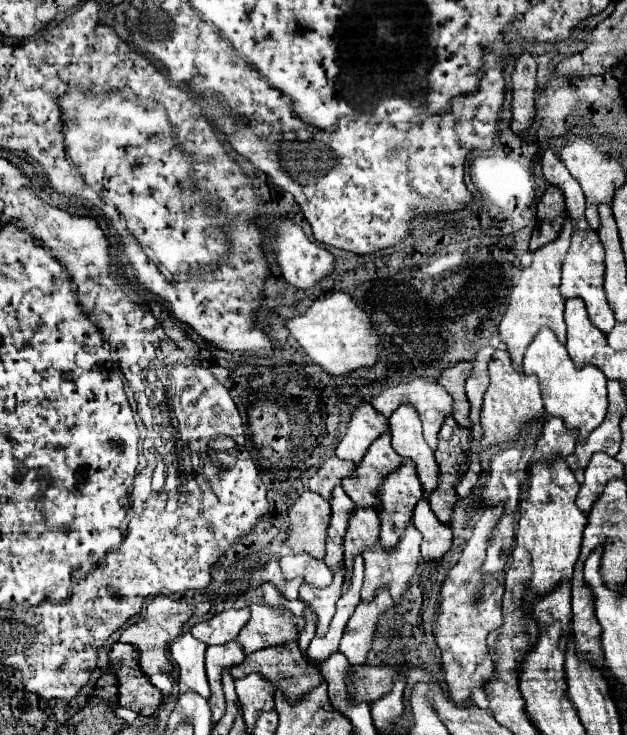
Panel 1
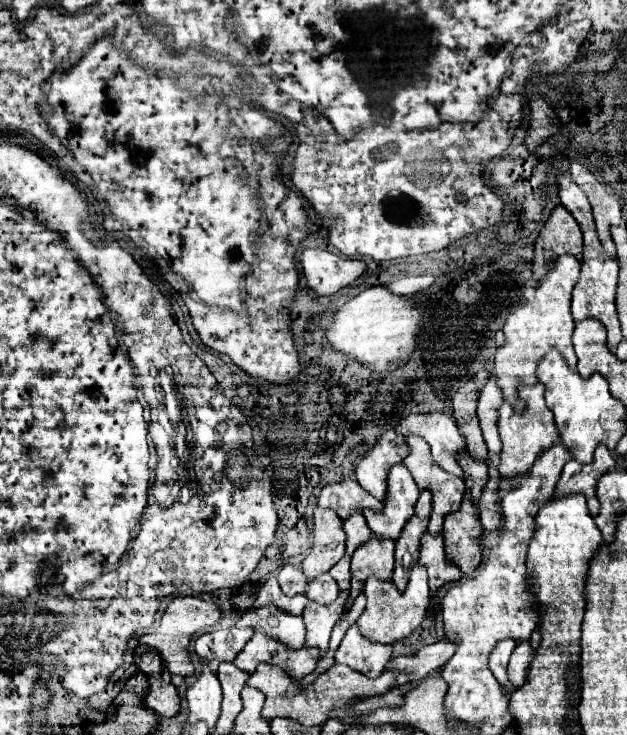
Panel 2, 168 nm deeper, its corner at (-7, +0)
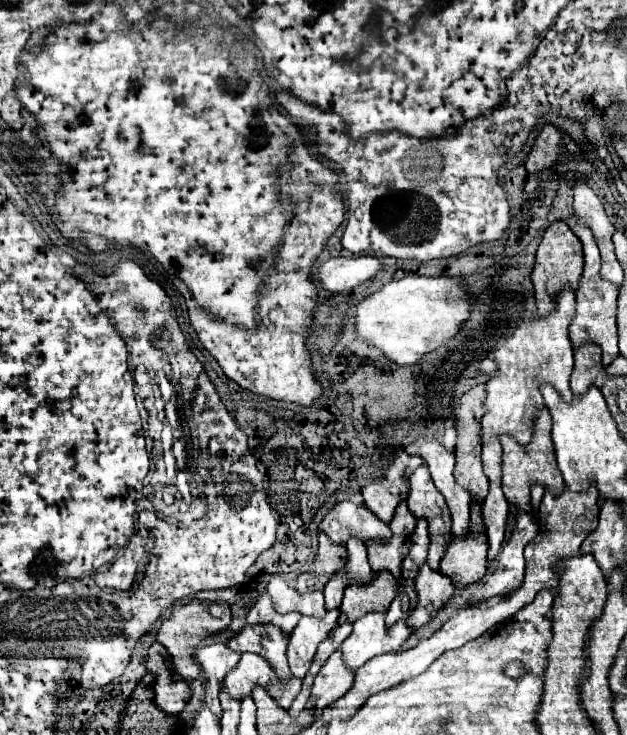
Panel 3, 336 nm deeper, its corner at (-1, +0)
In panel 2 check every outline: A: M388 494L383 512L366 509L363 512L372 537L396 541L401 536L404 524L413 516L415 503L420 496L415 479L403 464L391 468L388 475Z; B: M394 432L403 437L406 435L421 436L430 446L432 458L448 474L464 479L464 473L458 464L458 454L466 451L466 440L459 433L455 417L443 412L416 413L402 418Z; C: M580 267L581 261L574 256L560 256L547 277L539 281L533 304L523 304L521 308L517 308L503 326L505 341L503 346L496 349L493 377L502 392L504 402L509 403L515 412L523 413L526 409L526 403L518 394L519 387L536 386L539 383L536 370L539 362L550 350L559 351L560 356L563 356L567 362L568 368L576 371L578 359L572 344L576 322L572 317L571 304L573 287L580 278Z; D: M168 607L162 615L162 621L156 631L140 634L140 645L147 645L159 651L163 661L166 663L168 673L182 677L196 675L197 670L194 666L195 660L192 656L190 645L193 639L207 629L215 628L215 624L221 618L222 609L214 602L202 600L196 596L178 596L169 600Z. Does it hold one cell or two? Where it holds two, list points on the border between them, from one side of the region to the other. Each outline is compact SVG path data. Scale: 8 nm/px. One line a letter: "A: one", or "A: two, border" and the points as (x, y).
A: one
B: one
C: one
D: one

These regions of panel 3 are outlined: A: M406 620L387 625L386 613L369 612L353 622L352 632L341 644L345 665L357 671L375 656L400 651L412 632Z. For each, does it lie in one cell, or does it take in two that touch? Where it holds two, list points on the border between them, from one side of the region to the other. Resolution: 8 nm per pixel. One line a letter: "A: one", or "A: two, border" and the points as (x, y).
A: one

